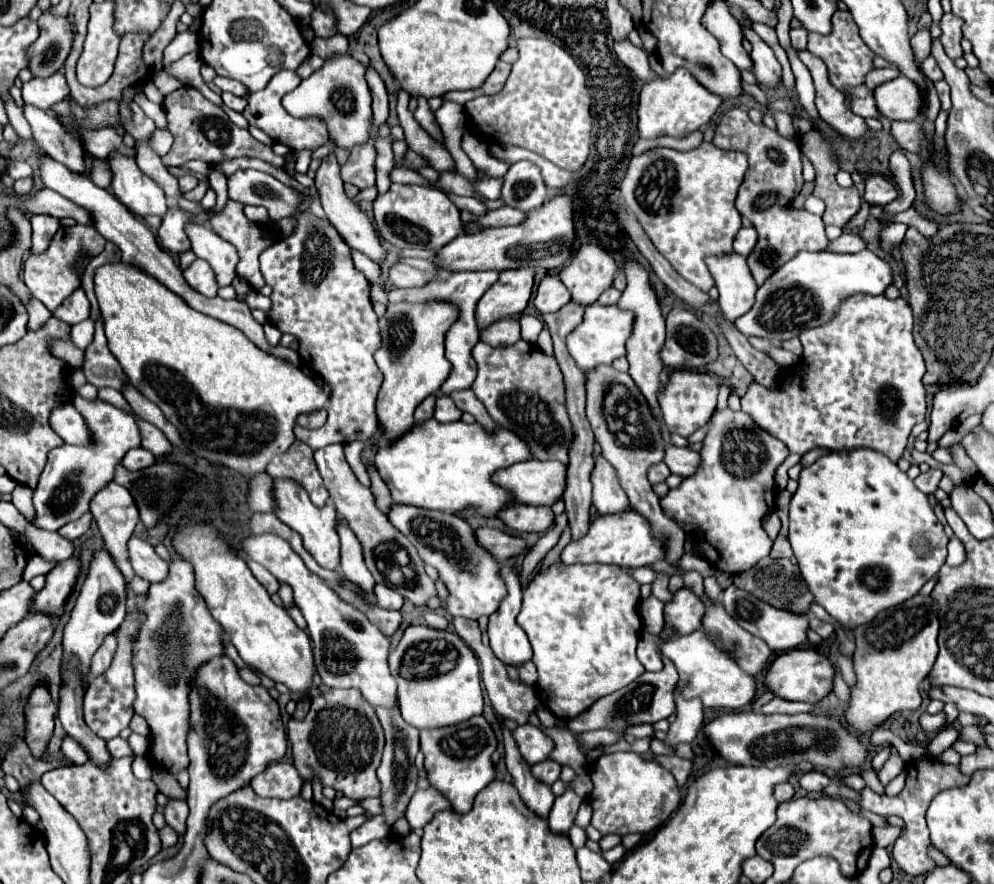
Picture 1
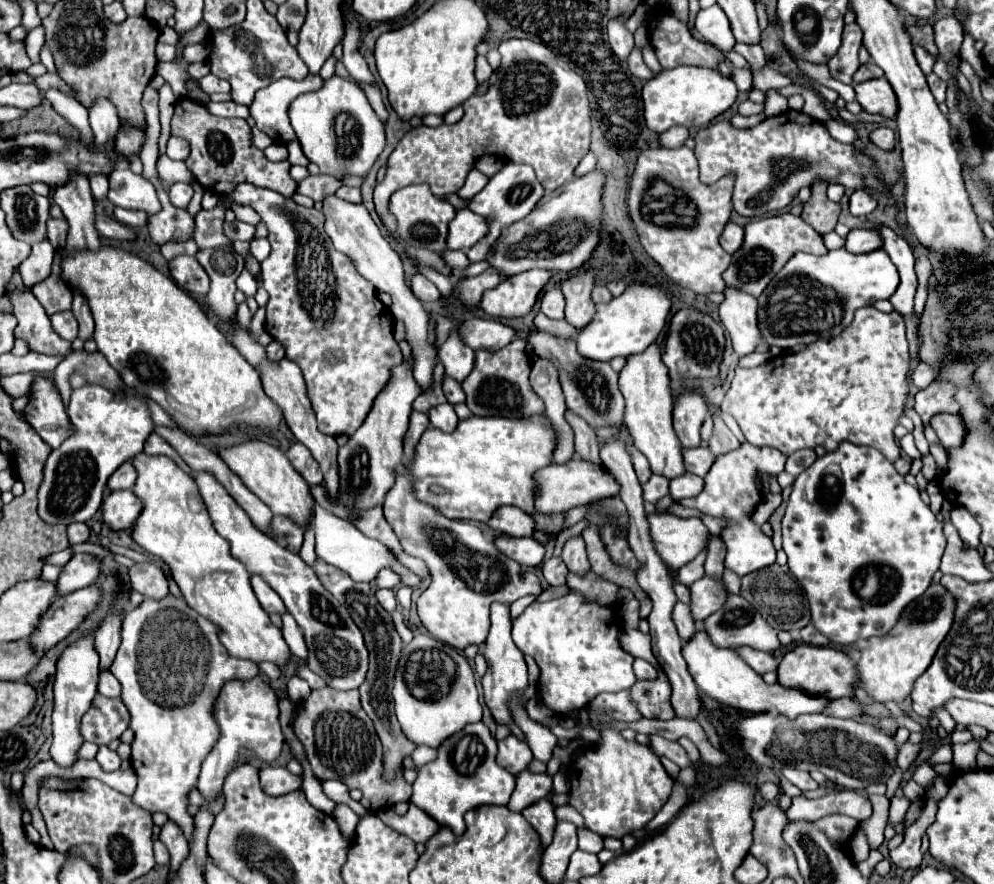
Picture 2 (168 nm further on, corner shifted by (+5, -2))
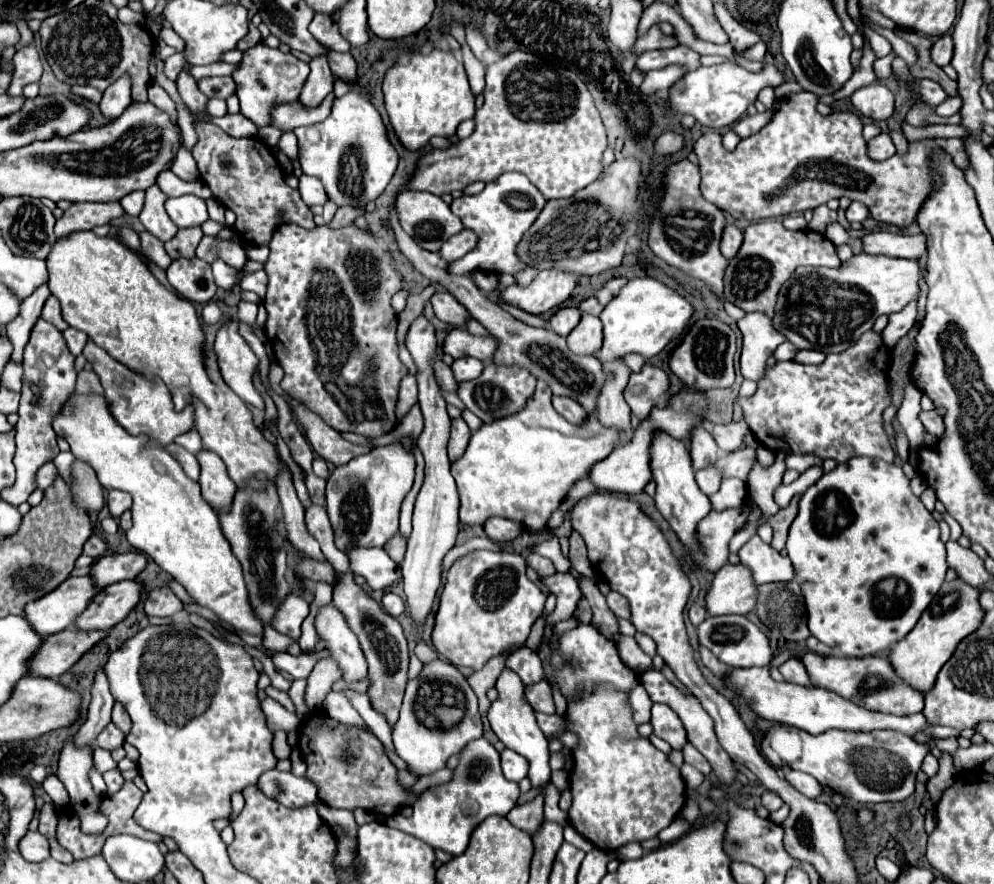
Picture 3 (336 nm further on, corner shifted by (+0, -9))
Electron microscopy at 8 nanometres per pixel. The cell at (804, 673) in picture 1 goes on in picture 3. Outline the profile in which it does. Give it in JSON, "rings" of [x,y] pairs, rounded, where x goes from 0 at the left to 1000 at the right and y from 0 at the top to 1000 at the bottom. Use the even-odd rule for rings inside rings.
{"rings":[[[813,736],[807,743],[807,750],[811,752],[811,759],[821,777],[839,782],[845,788],[853,793],[861,793],[863,798],[871,802],[881,802],[887,807],[897,807],[897,809],[918,809],[930,802],[930,793],[913,793],[913,791],[930,791],[930,786],[926,786],[924,779],[909,775],[909,770],[901,766],[901,759],[897,757],[893,743],[879,741],[879,743],[867,743],[867,745],[853,745],[853,743],[827,743],[823,739]]]}

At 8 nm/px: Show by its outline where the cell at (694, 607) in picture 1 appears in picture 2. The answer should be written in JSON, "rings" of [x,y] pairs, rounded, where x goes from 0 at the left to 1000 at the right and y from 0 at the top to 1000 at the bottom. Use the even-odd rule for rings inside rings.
{"rings":[[[707,652],[695,663],[695,697],[701,706],[705,706],[711,697],[715,697],[719,690],[723,690],[729,681],[731,667],[727,658],[721,658],[713,652]]]}

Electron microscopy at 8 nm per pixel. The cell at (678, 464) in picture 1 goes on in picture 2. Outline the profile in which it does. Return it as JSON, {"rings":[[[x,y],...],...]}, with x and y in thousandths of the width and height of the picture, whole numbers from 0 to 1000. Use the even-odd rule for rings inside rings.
{"rings":[[[703,505],[703,507],[687,507],[687,523],[689,523],[689,532],[701,538],[709,538],[711,532],[717,525],[717,514],[713,511],[711,505]]]}

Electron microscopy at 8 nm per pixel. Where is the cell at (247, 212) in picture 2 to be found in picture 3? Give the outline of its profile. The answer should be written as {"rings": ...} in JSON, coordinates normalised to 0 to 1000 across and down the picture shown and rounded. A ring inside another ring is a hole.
{"rings":[[[197,139],[199,162],[193,175],[205,207],[213,214],[217,227],[237,241],[235,261],[249,277],[270,277],[276,259],[284,252],[298,252],[306,259],[316,259],[316,243],[302,225],[302,218],[288,209],[286,191],[276,173],[262,157],[235,157],[219,141]]]}

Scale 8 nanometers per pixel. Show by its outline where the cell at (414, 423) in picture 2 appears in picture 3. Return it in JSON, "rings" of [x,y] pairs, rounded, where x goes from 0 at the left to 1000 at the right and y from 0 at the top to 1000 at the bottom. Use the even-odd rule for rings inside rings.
{"rings":[[[497,623],[471,626],[451,646],[435,716],[437,732],[453,750],[481,759],[495,743],[527,732],[547,682],[549,673],[529,653],[529,635],[523,628]]]}

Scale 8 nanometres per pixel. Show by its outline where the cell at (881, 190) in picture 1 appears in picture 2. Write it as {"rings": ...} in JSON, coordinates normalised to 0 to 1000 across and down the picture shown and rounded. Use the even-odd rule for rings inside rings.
{"rings":[[[860,215],[854,226],[854,238],[858,244],[872,244],[882,235],[882,224],[874,215]]]}

